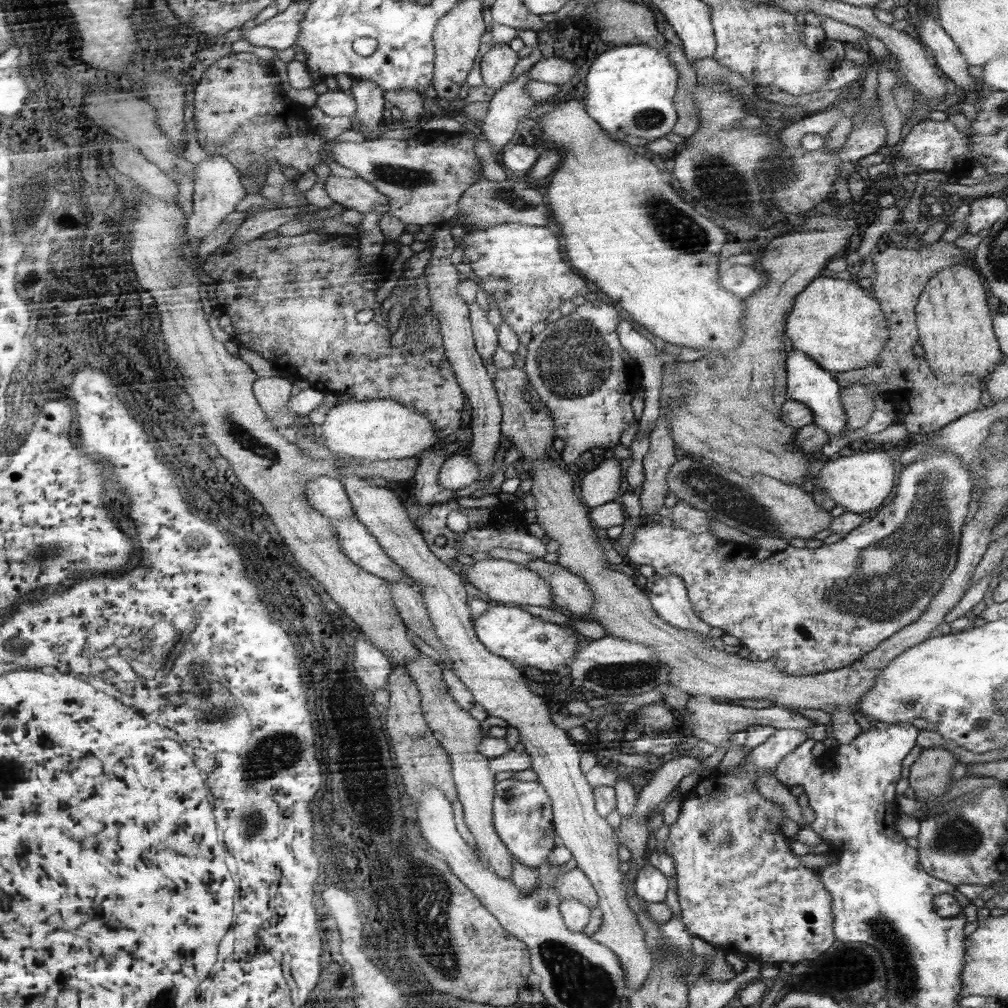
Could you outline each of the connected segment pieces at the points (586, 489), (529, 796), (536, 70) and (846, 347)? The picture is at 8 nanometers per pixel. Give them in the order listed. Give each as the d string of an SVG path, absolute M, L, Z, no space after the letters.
M606 458L580 480L580 494L592 508L612 502L620 492L622 466L616 458Z
M514 777L498 781L495 784L494 825L514 860L531 868L546 864L550 852L557 846L554 844L558 838L555 833L554 807L547 789L538 781L522 782Z
M542 57L528 70L531 80L548 84L569 84L576 76L576 66L562 57Z
M820 274L795 299L795 306L787 318L786 336L790 338L794 349L804 351L815 359L824 370L836 373L864 368L871 365L883 352L889 336L887 316L883 313L880 303L871 292L855 282L837 279Z

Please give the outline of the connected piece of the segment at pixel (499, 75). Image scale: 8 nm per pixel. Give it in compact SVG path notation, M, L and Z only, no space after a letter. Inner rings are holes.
M492 44L480 61L480 72L484 86L500 90L514 74L514 66L519 58L517 52L508 44Z

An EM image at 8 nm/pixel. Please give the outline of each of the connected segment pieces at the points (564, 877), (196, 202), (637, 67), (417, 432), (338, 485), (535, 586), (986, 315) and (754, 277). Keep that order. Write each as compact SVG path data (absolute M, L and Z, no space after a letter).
M578 867L559 874L553 885L561 896L561 902L570 897L579 900L588 908L597 908L598 891L595 889L591 879Z
M210 155L209 159L196 164L196 177L193 181L193 209L188 215L185 234L190 239L202 239L216 231L220 223L236 210L236 205L247 195L240 182L240 170L228 159L220 155Z
M650 45L616 46L616 48L608 50L608 52L600 54L600 56L596 58L596 62L589 68L589 72L586 76L586 92L583 102L586 104L587 113L591 115L596 122L600 123L603 130L612 132L616 140L620 140L620 142L626 140L626 144L646 144L646 142L651 143L657 139L662 139L662 136L666 136L666 134L674 128L674 124L676 124L676 110L674 110L672 100L674 100L674 94L676 94L676 86L678 86L678 72L676 72L672 60L670 60L668 56L662 56L656 47Z
M342 397L318 426L318 433L326 437L327 449L333 454L362 460L412 458L441 441L427 415L388 399L360 401Z
M320 476L305 484L307 499L329 520L356 517L350 496L340 478Z
M484 559L474 565L463 565L462 572L466 574L468 582L472 583L480 592L487 594L490 600L503 602L504 605L523 605L554 607L554 595L550 583L536 571L517 562L504 559Z
M963 263L953 264L933 274L927 283L923 295L919 298L915 310L918 312L919 342L923 346L923 357L928 361L932 372L943 383L955 382L965 374L985 380L993 372L1003 352L999 347L997 336L993 329L992 313L988 309L984 279L975 267L968 267Z
M726 265L720 273L720 286L724 286L724 290L731 291L742 299L748 299L758 289L762 289L766 281L765 272L755 270L750 265Z

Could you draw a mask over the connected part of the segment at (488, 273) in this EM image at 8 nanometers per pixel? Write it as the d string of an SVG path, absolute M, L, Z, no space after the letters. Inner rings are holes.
M498 224L464 234L461 243L464 261L476 274L482 292L491 300L490 305L496 302L503 321L517 336L537 331L562 302L576 296L586 298L590 293L584 276L564 258L564 252L560 255L561 244L548 227L526 224Z

